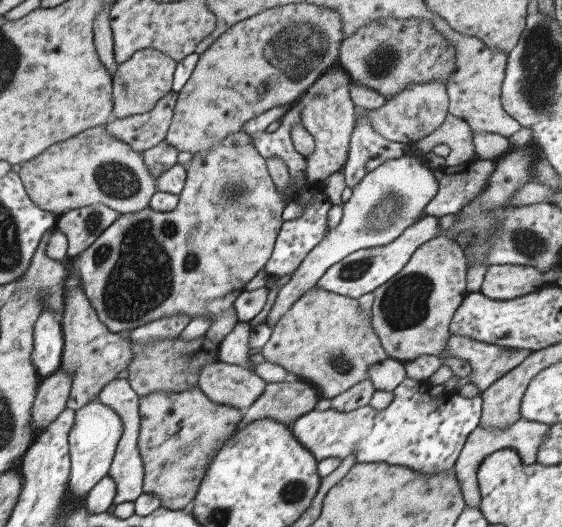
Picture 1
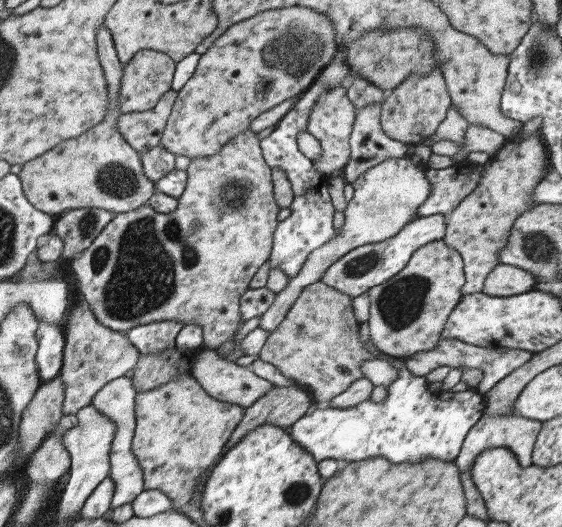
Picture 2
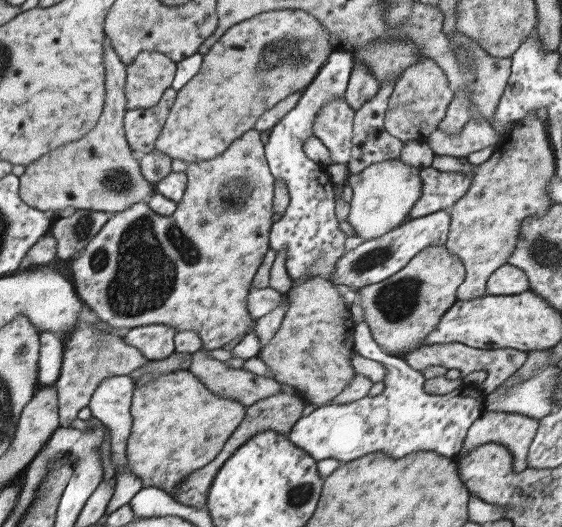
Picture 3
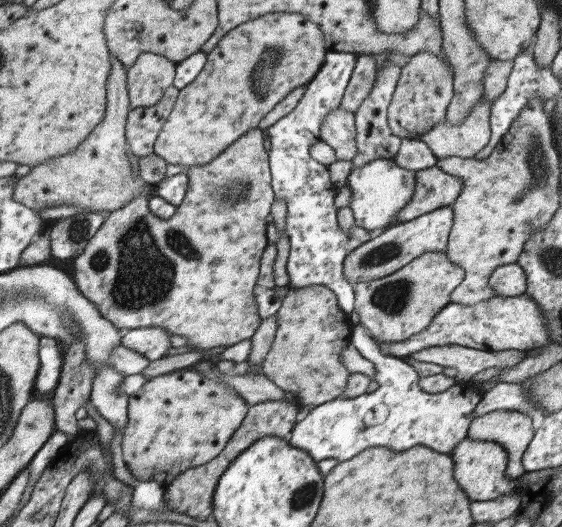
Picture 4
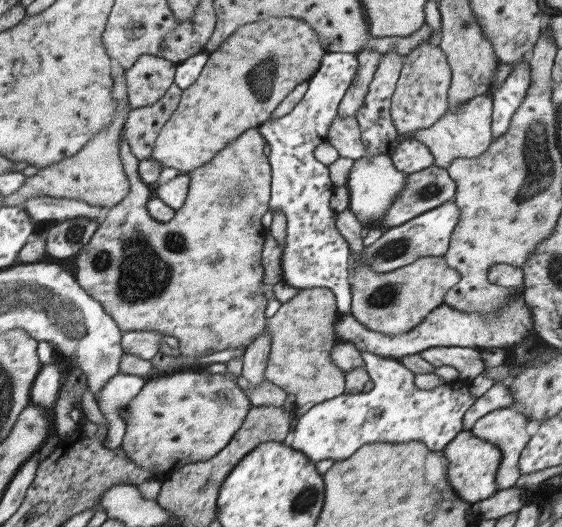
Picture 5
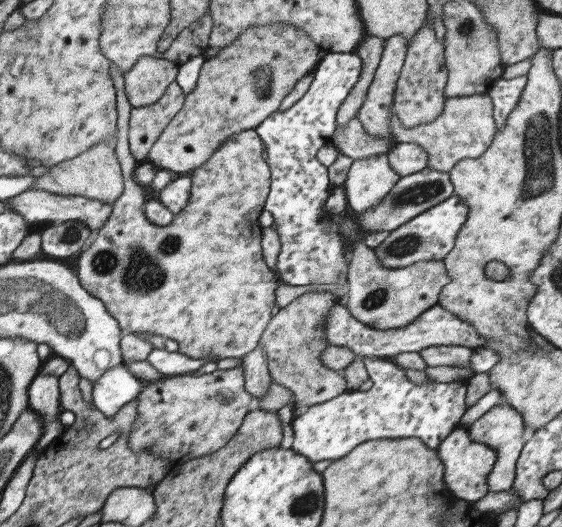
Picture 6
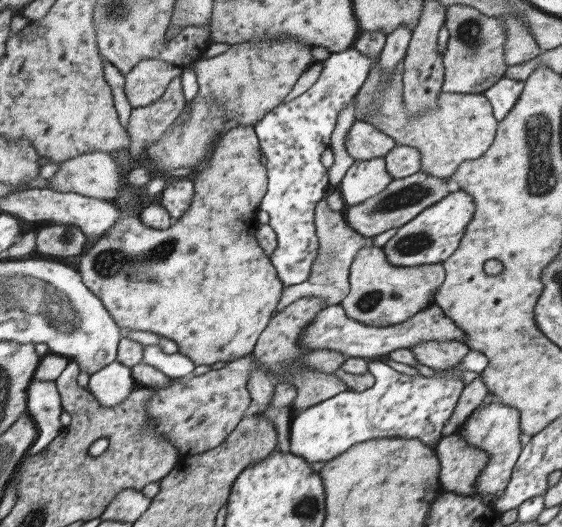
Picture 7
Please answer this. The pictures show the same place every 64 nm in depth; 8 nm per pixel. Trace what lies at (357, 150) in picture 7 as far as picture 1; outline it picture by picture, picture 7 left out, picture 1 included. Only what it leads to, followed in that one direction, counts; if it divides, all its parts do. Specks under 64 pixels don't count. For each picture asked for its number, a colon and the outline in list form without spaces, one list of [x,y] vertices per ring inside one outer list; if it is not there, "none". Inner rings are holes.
1: [[[335,66],[335,68],[339,68],[339,70],[327,70],[295,102],[297,106],[303,108],[301,126],[315,138],[315,152],[311,156],[307,156],[307,176],[313,182],[323,182],[327,176],[341,170],[343,164],[347,162],[351,132],[355,128],[355,114],[359,112],[349,96],[351,78],[343,72],[341,66]]]
2: [[[345,86],[327,88],[325,92],[321,92],[315,108],[309,114],[309,122],[307,122],[307,134],[315,136],[319,140],[319,144],[321,144],[321,150],[323,150],[321,158],[311,160],[313,168],[319,174],[323,174],[323,176],[329,178],[329,174],[333,174],[333,170],[343,170],[345,164],[349,162],[349,158],[351,158],[349,138],[351,138],[355,114],[357,114],[357,108],[349,102],[349,98],[345,94]]]
3: [[[341,96],[323,106],[317,114],[313,132],[315,138],[319,138],[323,146],[329,148],[331,158],[329,164],[323,164],[323,170],[327,170],[331,164],[347,164],[351,160],[353,118],[355,110],[349,108]]]
4: [[[341,106],[335,108],[321,124],[321,142],[335,150],[337,162],[351,162],[355,158],[359,152],[355,136],[355,114],[343,110]]]
5: [[[337,114],[333,124],[329,126],[325,142],[331,144],[337,150],[339,158],[359,160],[369,152],[367,146],[363,144],[363,140],[361,140],[361,130],[359,130],[359,124],[357,124],[355,116],[341,118]]]
6: [[[353,118],[349,120],[347,126],[335,130],[335,134],[331,136],[331,144],[337,148],[337,152],[353,160],[361,160],[361,158],[371,158],[371,156],[389,152],[393,146],[393,140],[369,136],[361,120]]]

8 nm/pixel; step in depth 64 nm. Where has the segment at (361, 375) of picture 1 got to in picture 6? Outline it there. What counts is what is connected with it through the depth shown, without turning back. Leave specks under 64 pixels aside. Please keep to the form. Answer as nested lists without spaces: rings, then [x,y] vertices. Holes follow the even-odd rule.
[[[309,292],[281,308],[267,324],[261,334],[259,346],[265,354],[265,362],[269,368],[269,376],[273,384],[281,384],[293,392],[295,410],[307,410],[315,404],[323,404],[333,400],[335,396],[347,392],[347,380],[325,366],[321,366],[321,352],[327,348],[323,322],[327,312],[337,304],[337,300],[329,292]]]

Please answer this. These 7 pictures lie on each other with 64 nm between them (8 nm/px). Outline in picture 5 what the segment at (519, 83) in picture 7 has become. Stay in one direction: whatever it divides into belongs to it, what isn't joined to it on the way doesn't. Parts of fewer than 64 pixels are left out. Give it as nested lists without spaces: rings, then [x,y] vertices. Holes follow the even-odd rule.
[[[523,58],[515,64],[515,68],[509,72],[503,84],[489,94],[493,98],[493,114],[491,114],[493,140],[501,138],[507,132],[511,116],[515,114],[519,104],[523,104],[529,84],[531,84],[531,68],[527,64],[527,58]]]

